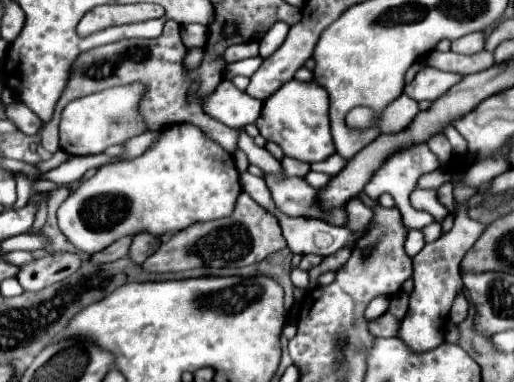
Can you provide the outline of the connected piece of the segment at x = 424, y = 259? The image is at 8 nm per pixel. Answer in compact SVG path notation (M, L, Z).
M456 186L454 198L456 198L456 220L450 232L442 234L436 242L426 244L412 260L414 260L414 292L410 294L410 308L402 320L400 338L414 350L414 352L426 352L434 346L440 346L444 342L444 326L448 312L452 308L454 298L462 292L462 276L460 276L460 262L464 254L474 246L474 242L482 236L482 230L486 230L486 224L472 220L468 216L468 210L464 202L474 194L472 188Z

